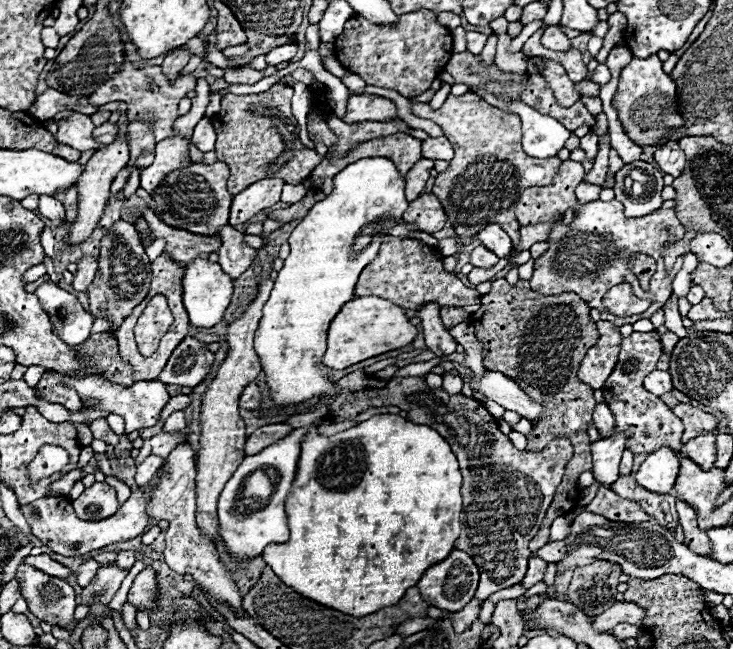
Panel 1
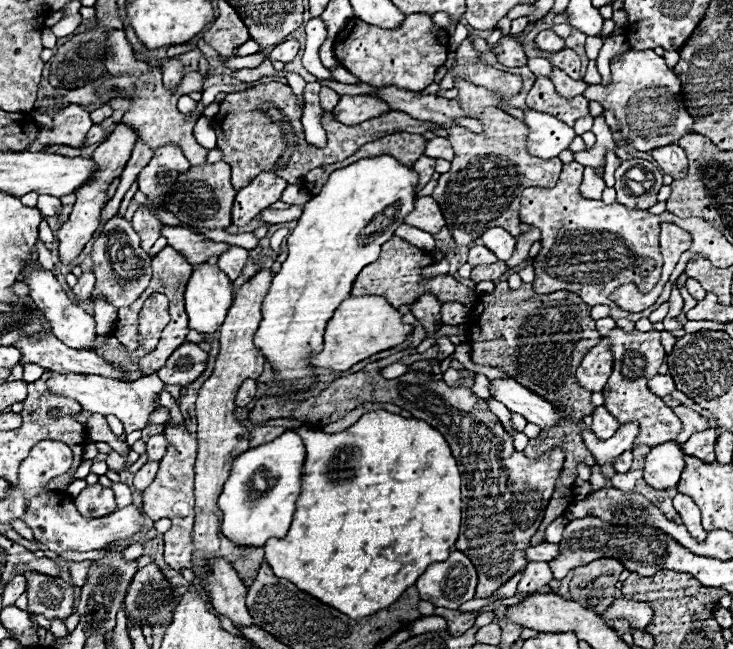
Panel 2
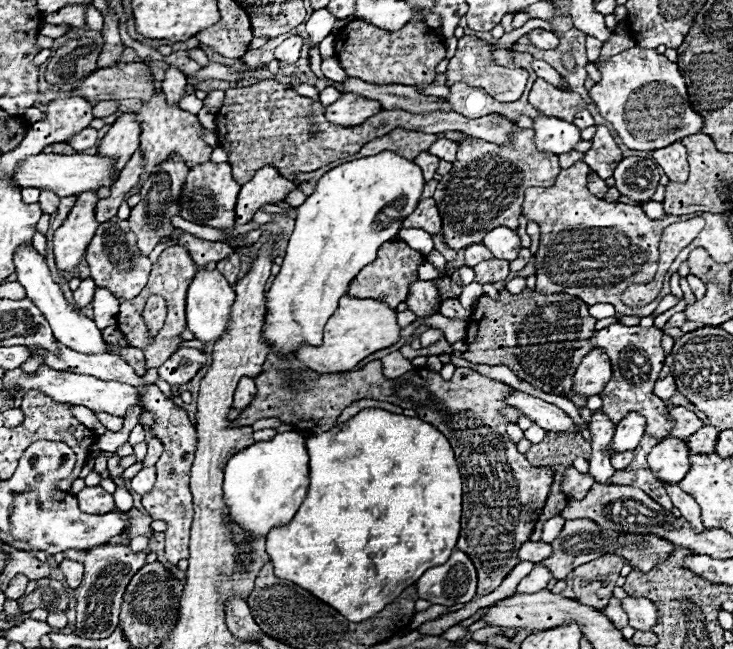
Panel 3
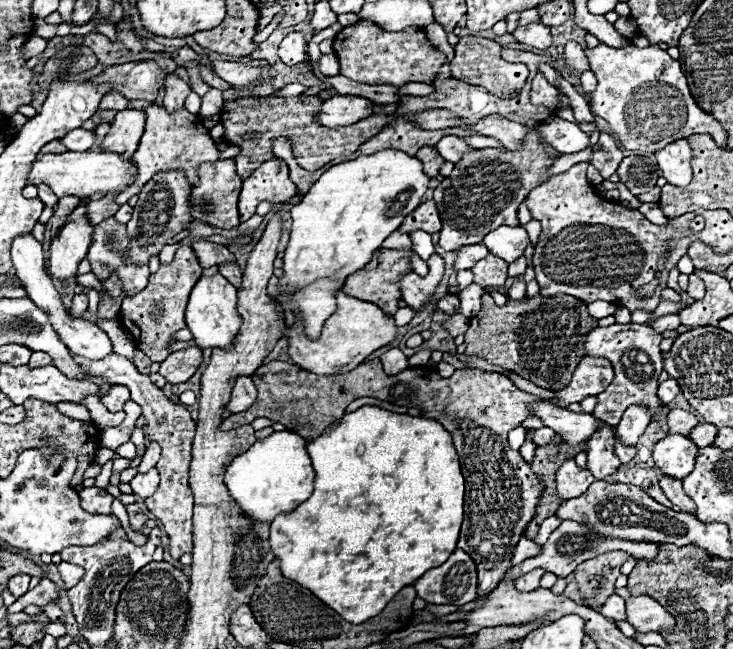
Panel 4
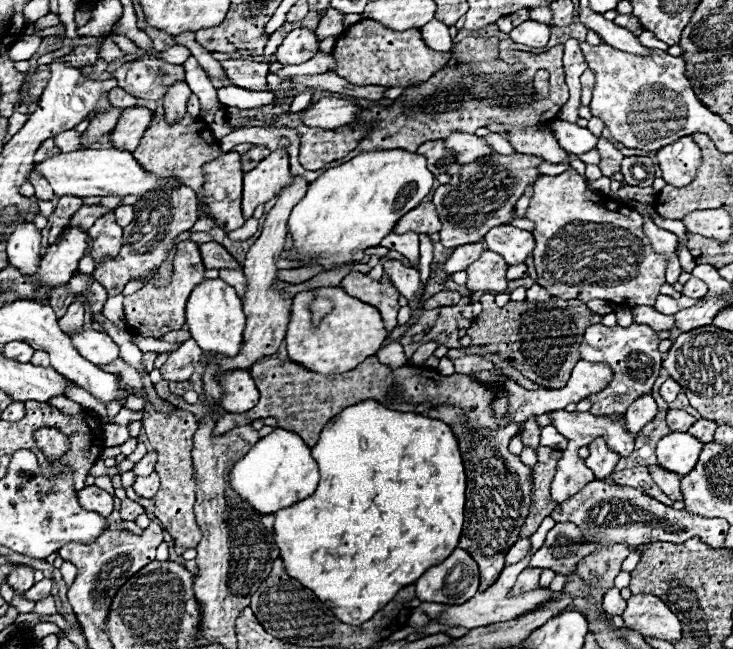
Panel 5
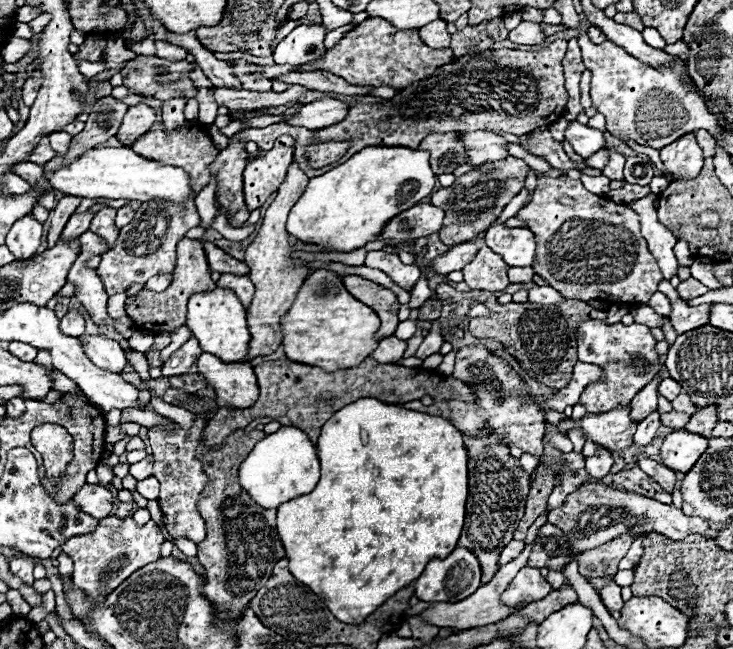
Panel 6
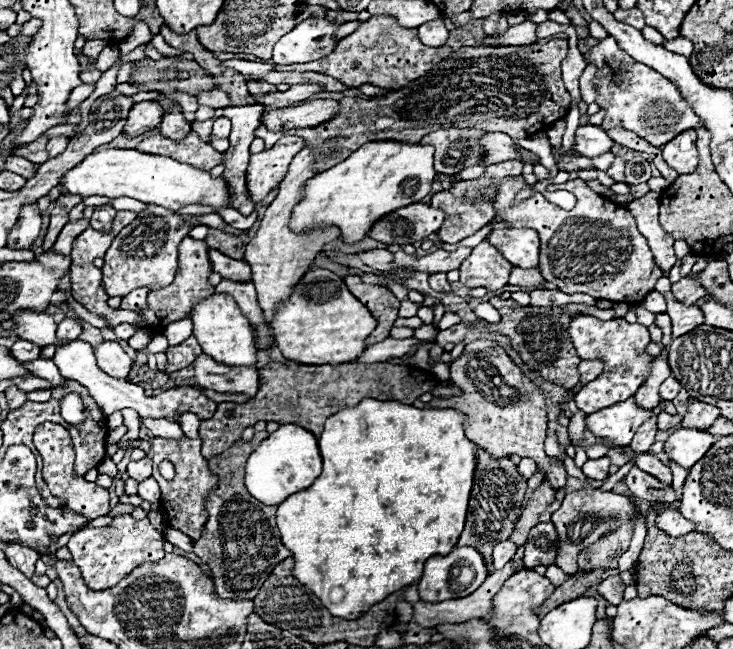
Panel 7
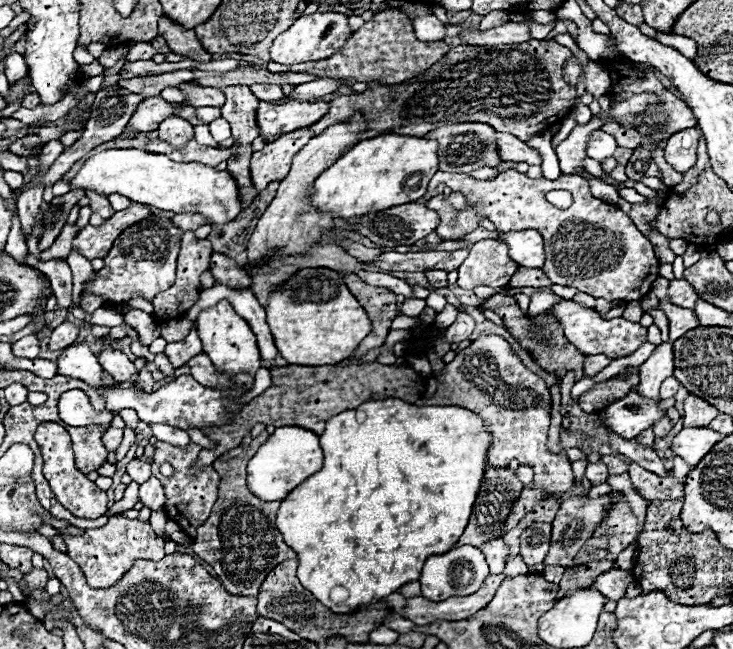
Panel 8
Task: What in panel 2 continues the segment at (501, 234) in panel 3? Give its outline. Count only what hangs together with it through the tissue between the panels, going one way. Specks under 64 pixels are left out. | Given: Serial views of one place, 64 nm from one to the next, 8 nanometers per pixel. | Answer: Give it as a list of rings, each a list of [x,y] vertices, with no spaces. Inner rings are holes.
[[[498,226],[488,228],[480,236],[480,240],[484,242],[486,248],[490,248],[498,256],[498,260],[508,260],[516,248],[516,238],[512,238],[504,228],[498,228]]]

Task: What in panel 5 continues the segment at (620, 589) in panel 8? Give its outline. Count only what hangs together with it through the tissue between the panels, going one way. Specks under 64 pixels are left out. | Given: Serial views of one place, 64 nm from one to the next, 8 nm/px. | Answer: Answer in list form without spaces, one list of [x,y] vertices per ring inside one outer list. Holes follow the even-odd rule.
[[[610,588],[602,598],[602,610],[606,616],[620,616],[626,608],[626,600],[620,598],[618,588]]]

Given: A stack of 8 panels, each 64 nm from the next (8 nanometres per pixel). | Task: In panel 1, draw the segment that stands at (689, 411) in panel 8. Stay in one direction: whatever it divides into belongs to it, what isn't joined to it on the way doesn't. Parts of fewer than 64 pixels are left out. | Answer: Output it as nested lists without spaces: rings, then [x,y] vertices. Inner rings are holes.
[[[704,434],[698,438],[692,438],[690,442],[684,444],[682,454],[688,456],[690,460],[694,460],[696,464],[700,464],[700,468],[708,470],[714,466],[716,460],[716,446],[714,446],[716,436],[714,434]]]

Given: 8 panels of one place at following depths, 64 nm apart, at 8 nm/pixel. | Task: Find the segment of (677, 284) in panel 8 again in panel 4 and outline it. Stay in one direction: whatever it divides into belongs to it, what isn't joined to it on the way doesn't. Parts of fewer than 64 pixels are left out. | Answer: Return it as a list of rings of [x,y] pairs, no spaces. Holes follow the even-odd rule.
[[[690,274],[690,284],[688,284],[688,296],[694,298],[694,300],[700,300],[704,296],[704,282],[696,276],[696,274]]]

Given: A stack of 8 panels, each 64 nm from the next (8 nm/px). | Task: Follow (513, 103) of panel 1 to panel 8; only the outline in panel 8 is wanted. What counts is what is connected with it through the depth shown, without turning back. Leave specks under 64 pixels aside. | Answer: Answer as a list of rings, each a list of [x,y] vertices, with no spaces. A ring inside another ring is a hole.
[[[594,130],[590,134],[590,140],[588,140],[588,146],[586,146],[586,154],[594,160],[604,160],[604,158],[610,158],[614,156],[614,150],[616,150],[616,140],[602,132],[602,130]]]

